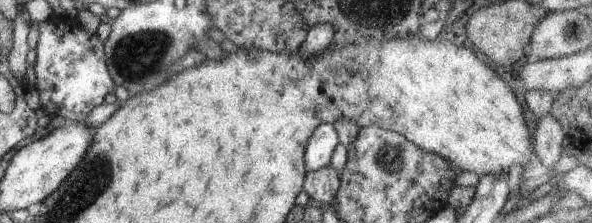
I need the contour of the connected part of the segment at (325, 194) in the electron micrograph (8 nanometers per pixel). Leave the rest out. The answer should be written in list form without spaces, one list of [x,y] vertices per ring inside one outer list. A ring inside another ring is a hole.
[[[332,165],[309,171],[304,178],[304,190],[316,206],[329,203],[339,185],[340,173]]]

